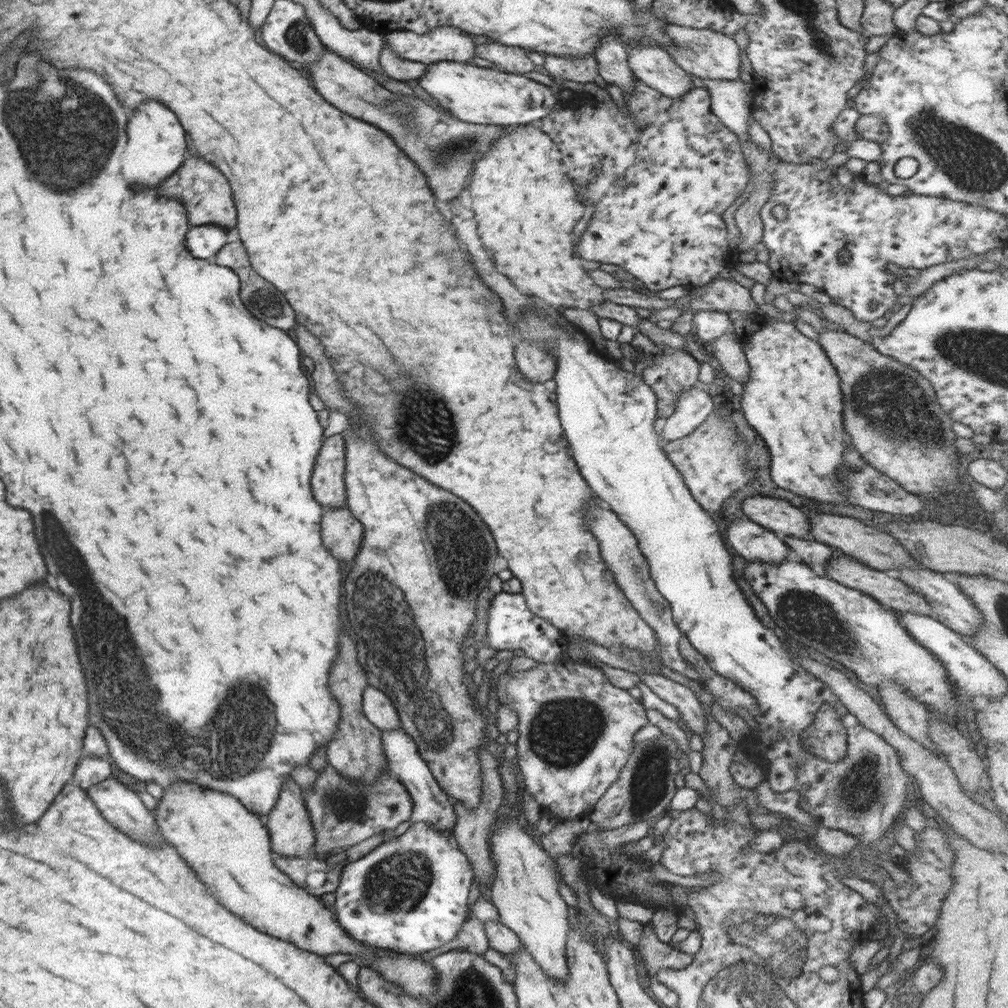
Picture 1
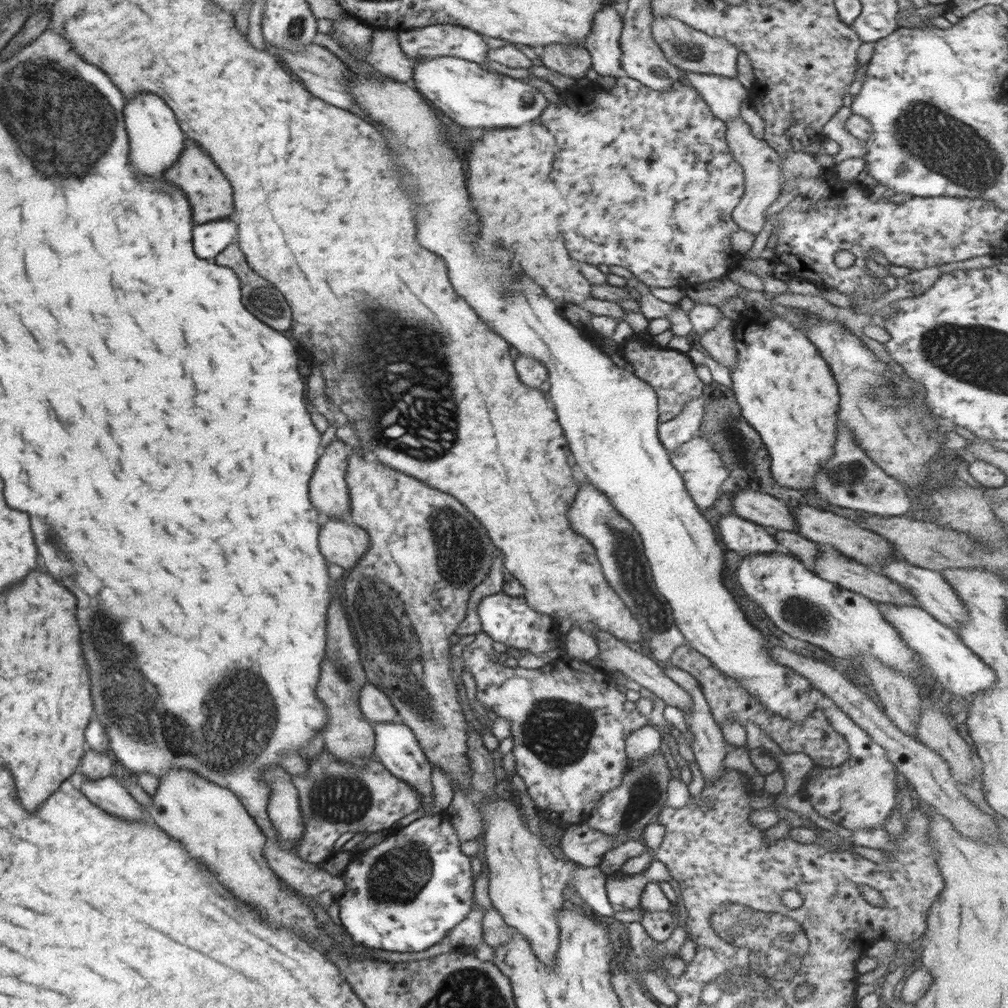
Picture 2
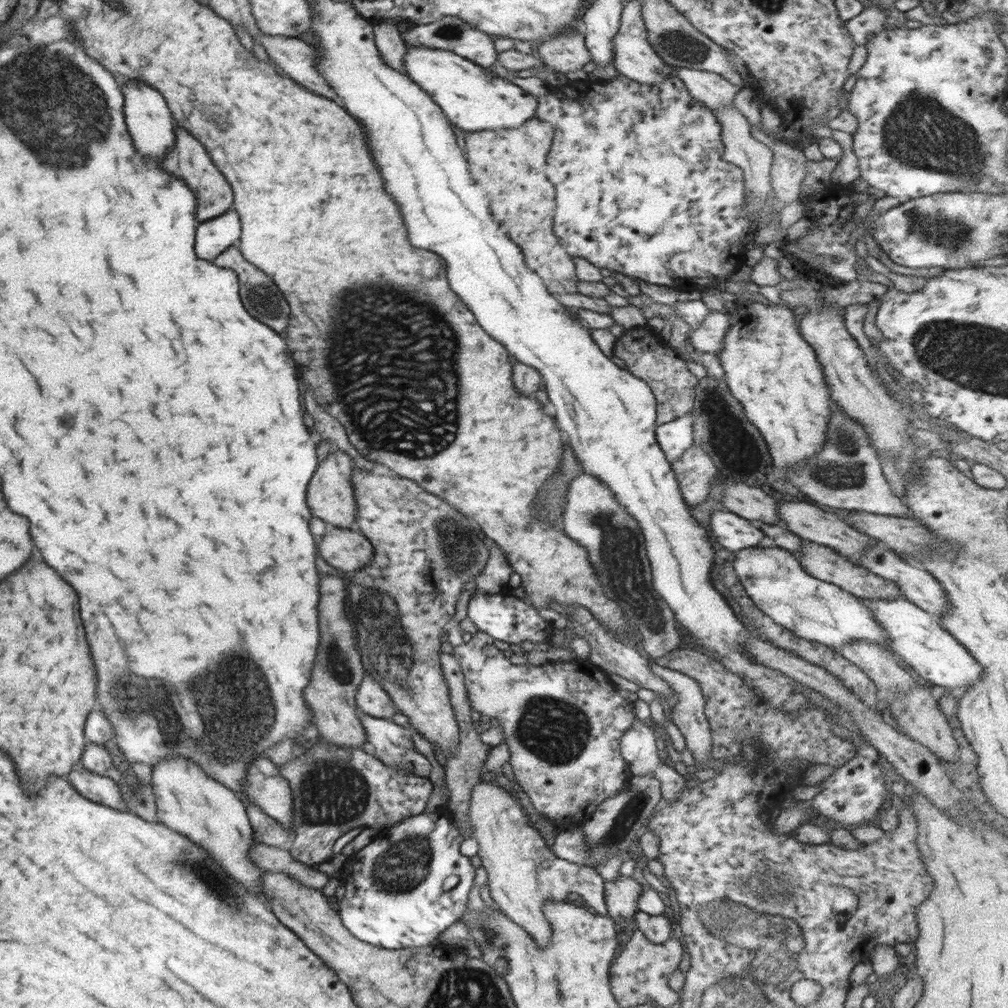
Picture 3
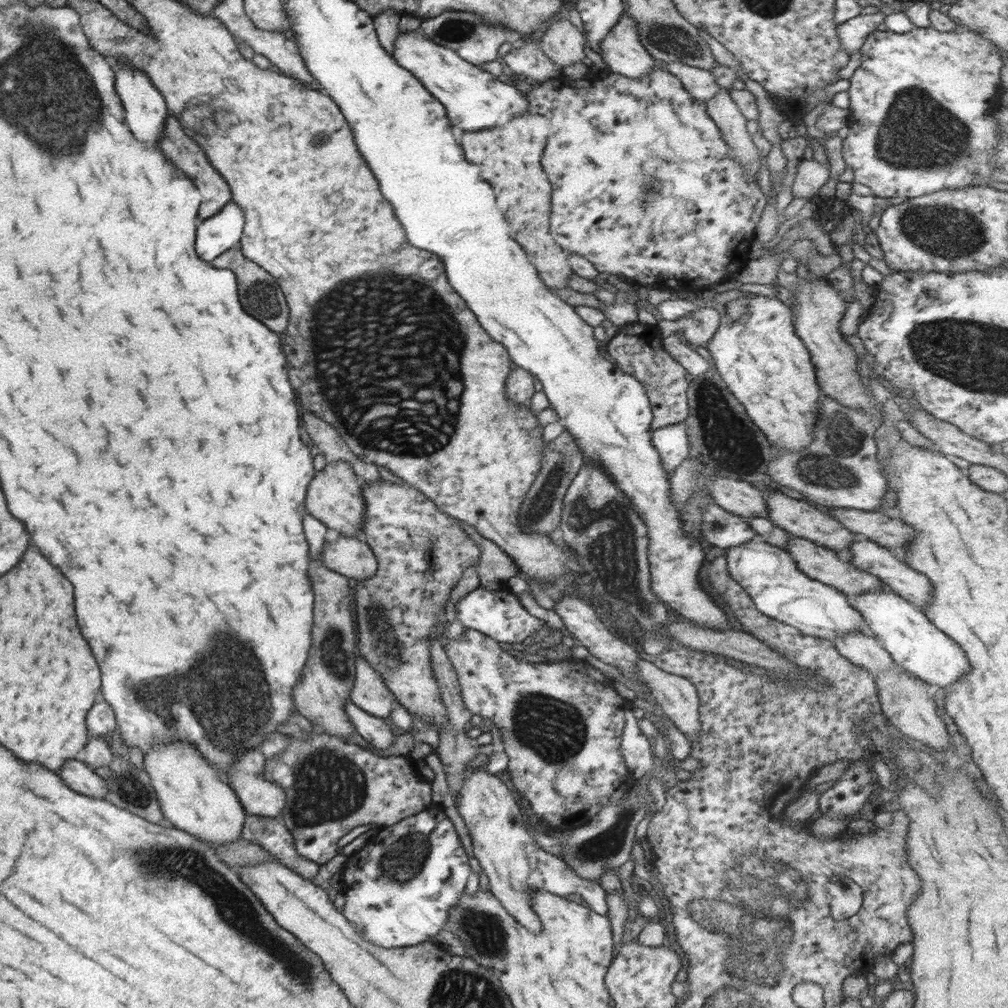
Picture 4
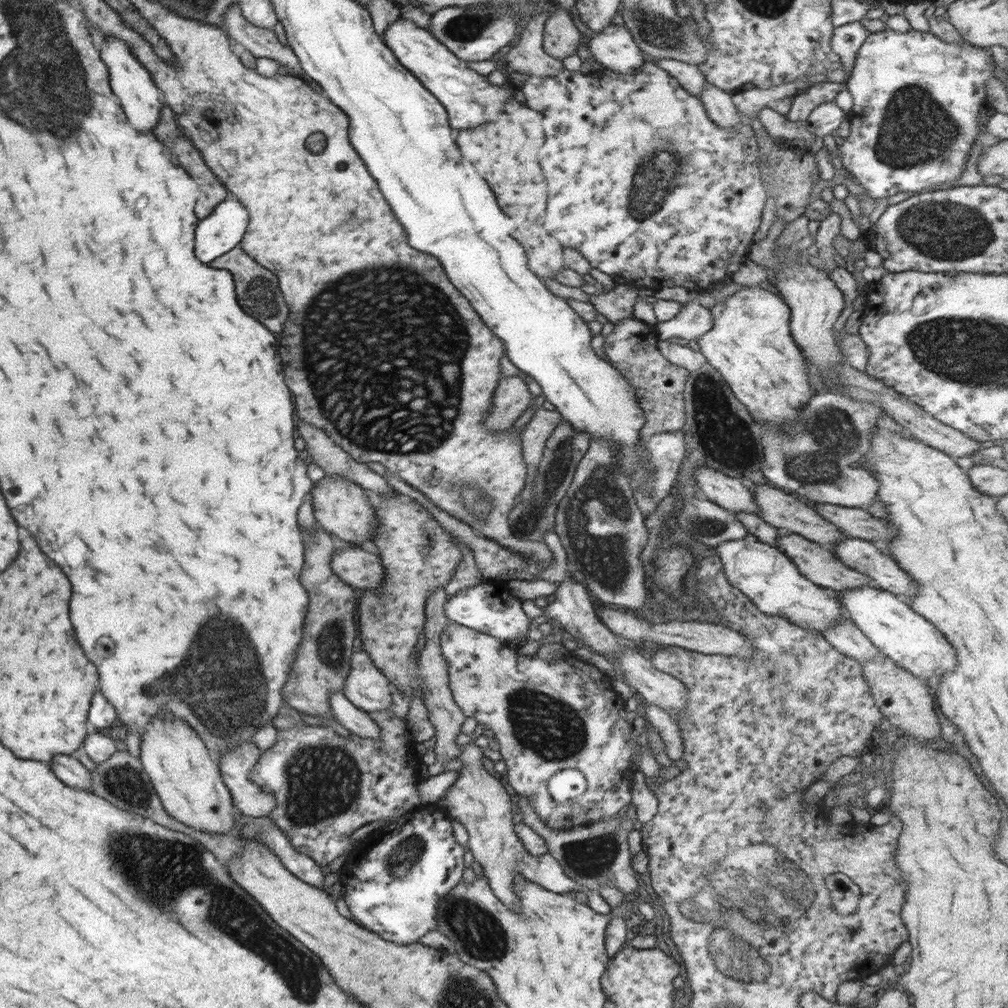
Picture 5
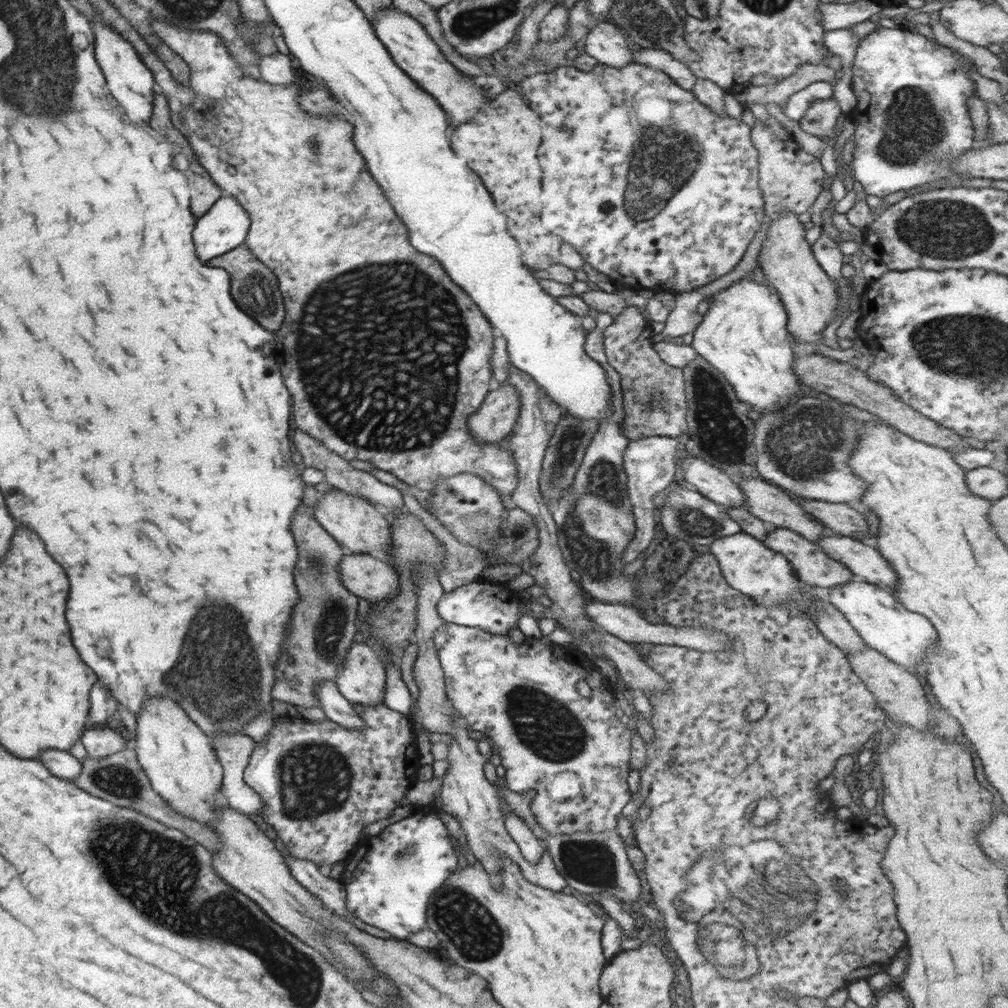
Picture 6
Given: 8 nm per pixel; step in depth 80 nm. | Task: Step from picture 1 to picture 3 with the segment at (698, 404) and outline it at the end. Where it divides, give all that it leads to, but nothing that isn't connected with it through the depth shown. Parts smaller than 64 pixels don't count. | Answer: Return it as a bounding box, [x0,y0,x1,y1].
[655,412,694,462]

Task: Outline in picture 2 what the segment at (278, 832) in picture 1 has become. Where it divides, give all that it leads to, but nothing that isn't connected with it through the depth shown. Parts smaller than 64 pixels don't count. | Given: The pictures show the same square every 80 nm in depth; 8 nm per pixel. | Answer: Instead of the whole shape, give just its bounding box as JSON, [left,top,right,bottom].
[263,764,305,852]

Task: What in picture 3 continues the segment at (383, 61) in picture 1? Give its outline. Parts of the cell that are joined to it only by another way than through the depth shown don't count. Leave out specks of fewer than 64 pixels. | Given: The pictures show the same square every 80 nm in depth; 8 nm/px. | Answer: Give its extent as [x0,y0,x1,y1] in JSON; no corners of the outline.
[373,19,407,73]

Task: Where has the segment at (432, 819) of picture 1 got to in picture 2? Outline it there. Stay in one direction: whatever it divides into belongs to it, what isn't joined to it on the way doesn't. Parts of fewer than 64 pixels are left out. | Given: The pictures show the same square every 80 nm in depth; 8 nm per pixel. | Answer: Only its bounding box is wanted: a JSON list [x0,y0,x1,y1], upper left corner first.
[371,722,433,810]

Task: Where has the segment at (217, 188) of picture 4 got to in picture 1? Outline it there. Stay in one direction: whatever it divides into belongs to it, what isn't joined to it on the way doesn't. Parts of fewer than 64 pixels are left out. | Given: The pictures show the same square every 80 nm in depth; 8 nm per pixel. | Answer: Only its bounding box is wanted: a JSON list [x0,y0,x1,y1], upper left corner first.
[157,156,237,232]

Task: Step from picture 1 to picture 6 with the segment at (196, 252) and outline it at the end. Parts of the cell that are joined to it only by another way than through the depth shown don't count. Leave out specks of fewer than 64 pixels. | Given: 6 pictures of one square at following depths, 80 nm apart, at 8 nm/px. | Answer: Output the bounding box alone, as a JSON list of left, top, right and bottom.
[193,199,250,260]

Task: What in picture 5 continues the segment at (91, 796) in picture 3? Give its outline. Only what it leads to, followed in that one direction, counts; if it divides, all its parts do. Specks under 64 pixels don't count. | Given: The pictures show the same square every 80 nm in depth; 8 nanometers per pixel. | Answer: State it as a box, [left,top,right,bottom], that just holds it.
[48,754,90,791]

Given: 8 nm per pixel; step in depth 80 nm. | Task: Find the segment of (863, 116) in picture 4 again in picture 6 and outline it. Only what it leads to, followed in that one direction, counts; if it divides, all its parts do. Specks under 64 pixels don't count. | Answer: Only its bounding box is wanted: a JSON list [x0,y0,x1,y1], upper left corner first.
[848,26,978,198]

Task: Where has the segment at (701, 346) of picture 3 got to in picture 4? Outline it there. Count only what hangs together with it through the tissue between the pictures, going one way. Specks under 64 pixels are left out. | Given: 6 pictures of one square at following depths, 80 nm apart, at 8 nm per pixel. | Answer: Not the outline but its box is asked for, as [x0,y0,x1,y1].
[656,307,720,347]

